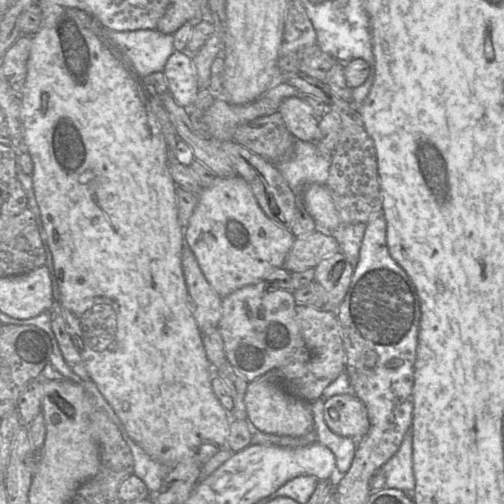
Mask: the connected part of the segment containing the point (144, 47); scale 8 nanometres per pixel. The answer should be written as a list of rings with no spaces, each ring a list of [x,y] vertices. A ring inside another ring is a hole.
[[[157,29],[107,31],[107,38],[128,59],[141,78],[163,71],[168,58],[174,51],[173,34],[164,34]]]

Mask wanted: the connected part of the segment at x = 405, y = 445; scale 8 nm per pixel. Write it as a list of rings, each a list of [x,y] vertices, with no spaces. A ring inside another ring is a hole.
[[[411,430],[404,436],[398,451],[382,466],[386,478],[386,488],[413,492],[415,477],[413,472],[413,438]]]

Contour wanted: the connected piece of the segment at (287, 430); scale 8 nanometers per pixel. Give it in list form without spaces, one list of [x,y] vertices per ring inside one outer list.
[[[269,371],[247,385],[244,403],[253,430],[287,436],[302,436],[314,430],[310,404],[290,395],[281,385],[277,371]]]

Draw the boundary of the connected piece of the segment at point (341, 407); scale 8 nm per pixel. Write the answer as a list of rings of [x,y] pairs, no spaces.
[[[355,394],[333,395],[326,399],[323,416],[333,433],[356,440],[367,433],[370,425],[367,409]]]

